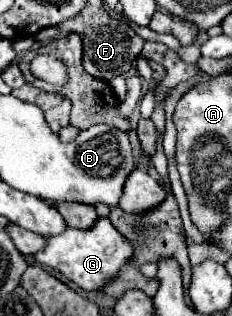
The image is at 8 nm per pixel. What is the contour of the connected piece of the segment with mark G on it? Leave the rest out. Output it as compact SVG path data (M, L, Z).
M99 217L93 229L67 227L63 233L47 237L45 249L37 251L33 257L37 263L61 271L79 287L87 291L99 291L119 271L119 267L129 261L131 253L133 245L121 233L117 233L117 229L111 225L107 217Z

